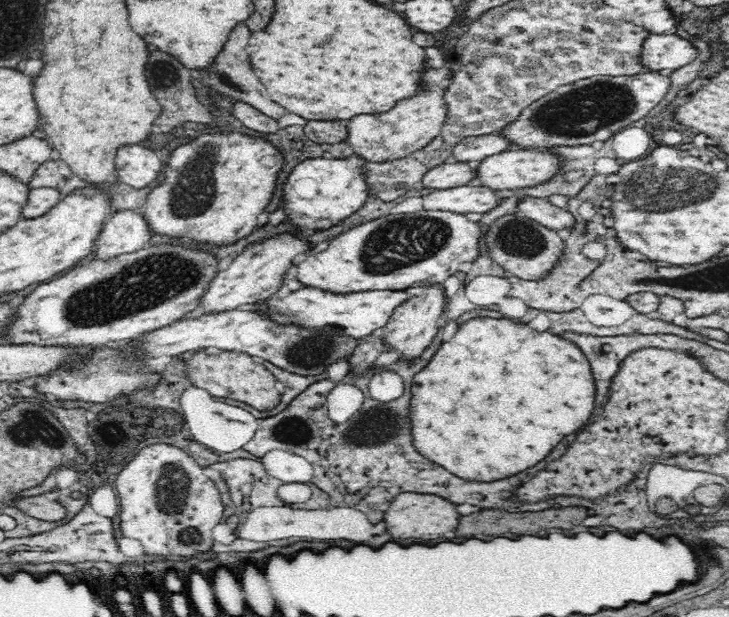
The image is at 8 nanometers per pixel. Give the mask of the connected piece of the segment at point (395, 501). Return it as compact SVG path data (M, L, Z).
M402 492L390 501L383 520L386 522L386 532L392 534L392 540L400 542L414 538L422 544L422 540L436 540L442 534L456 530L460 517L456 505L446 498L428 493Z

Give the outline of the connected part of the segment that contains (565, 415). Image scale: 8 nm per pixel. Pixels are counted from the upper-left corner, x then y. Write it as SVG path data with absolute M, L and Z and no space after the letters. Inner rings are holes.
M477 317L470 319L459 325L458 332L454 338L450 338L448 342L444 342L438 352L432 356L432 360L428 362L428 366L418 372L412 380L412 434L414 434L414 447L422 457L428 458L429 461L444 468L448 468L448 472L454 472L460 478L466 480L480 480L480 482L492 482L492 480L500 480L512 474L518 474L534 464L538 464L540 460L544 460L548 456L548 452L552 452L552 448L568 434L580 430L580 426L584 426L588 422L588 418L592 416L594 410L594 390L596 390L596 382L592 376L592 368L586 360L586 356L582 354L580 347L576 343L566 338L560 338L560 335L552 334L552 332L538 332L534 328L530 328L528 324L522 322L512 322L508 317L488 318Z

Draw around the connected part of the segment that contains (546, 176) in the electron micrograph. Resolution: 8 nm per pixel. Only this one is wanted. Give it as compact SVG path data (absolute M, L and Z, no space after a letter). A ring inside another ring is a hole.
M511 148L499 154L488 156L474 166L474 183L492 188L492 191L514 190L536 186L550 180L562 166L562 161L548 150Z

